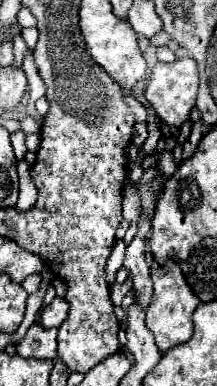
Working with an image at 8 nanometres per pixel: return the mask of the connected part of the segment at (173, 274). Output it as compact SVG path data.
M166 262L164 266L152 268L152 282L154 282L154 298L152 306L146 312L146 328L154 334L156 346L164 354L176 344L184 344L192 336L192 312L198 306L198 298L192 294L190 286L184 280L184 274L176 262Z

